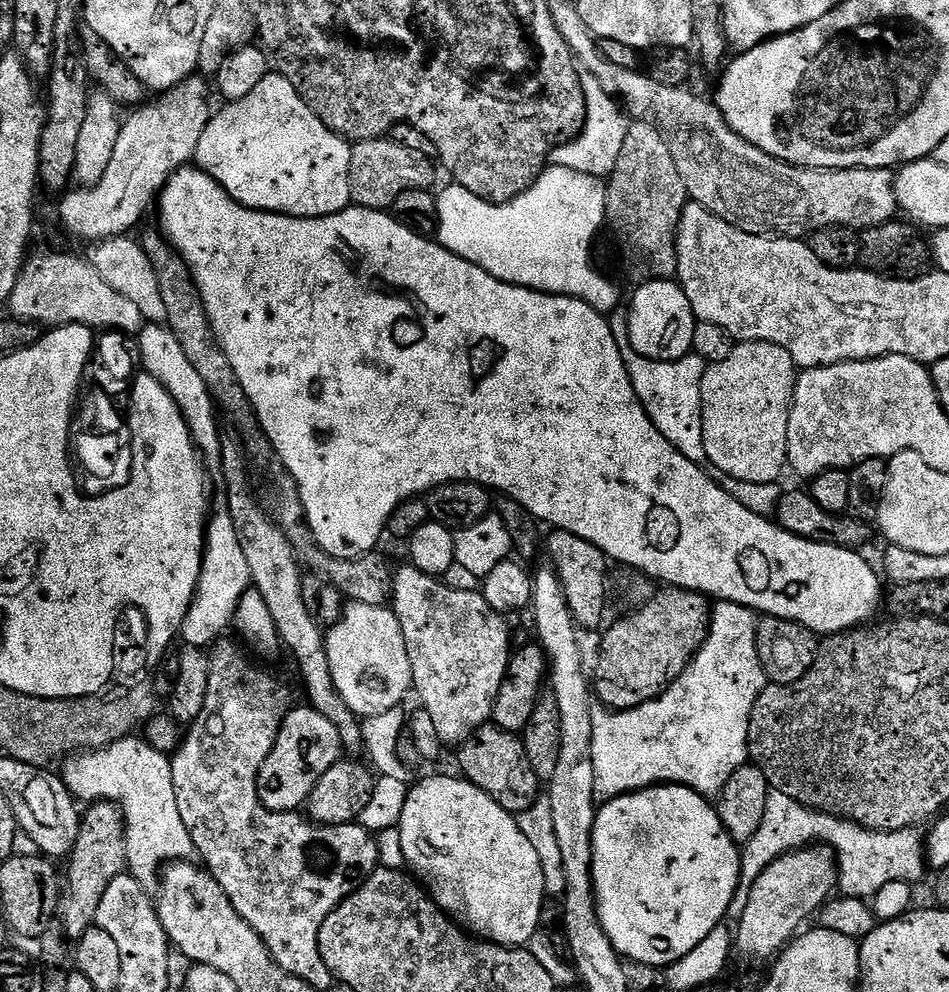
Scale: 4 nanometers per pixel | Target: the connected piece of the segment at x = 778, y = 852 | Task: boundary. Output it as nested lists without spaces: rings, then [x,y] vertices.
[[[769,791],[762,826],[758,826],[754,838],[743,845],[740,853],[740,881],[728,907],[728,916],[733,921],[740,921],[750,903],[750,890],[754,890],[754,882],[758,882],[762,870],[766,870],[766,866],[783,856],[786,850],[799,850],[809,842],[823,842],[835,852],[838,888],[841,893],[844,891],[848,895],[841,900],[829,899],[818,913],[819,927],[834,930],[834,934],[846,934],[846,938],[854,938],[857,942],[867,938],[872,929],[871,909],[860,900],[873,898],[882,886],[889,885],[890,882],[915,885],[916,880],[923,878],[924,868],[926,869],[926,840],[919,827],[875,832],[863,828],[861,824],[855,824],[853,820],[842,820],[839,816],[830,816],[827,812],[816,812],[802,806],[787,794]]]

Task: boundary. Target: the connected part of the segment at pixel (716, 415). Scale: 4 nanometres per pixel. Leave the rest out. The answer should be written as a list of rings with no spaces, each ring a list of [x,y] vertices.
[[[774,342],[737,343],[730,358],[708,364],[702,378],[702,442],[707,463],[717,468],[720,476],[742,482],[775,484],[788,468],[788,427],[792,395],[796,389],[798,369],[794,358]]]

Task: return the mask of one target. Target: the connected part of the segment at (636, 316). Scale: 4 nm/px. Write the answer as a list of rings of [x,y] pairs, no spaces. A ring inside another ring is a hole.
[[[675,279],[651,280],[635,290],[637,292],[632,296],[632,305],[626,308],[633,350],[651,360],[681,360],[689,355],[698,321],[690,306],[690,298],[686,298],[679,283]]]

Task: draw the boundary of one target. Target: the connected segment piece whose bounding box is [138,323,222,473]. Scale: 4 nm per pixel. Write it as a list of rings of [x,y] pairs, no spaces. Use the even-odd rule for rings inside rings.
[[[145,323],[143,330],[138,333],[138,340],[140,340],[138,360],[139,363],[140,360],[144,363],[143,371],[147,375],[158,378],[158,382],[162,382],[162,386],[174,398],[174,402],[178,402],[178,410],[182,410],[182,418],[186,418],[186,426],[190,430],[192,440],[196,443],[196,450],[200,453],[207,471],[219,473],[222,468],[220,462],[222,435],[220,436],[220,424],[216,421],[216,415],[218,416],[216,401],[208,392],[206,382],[202,382],[190,358],[186,358],[186,353],[178,343],[178,338],[174,338],[167,323]]]

